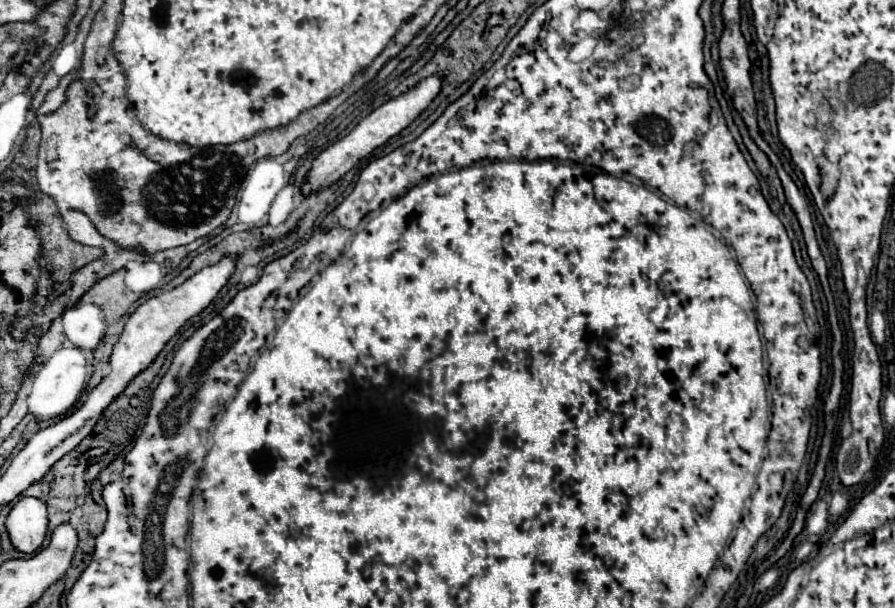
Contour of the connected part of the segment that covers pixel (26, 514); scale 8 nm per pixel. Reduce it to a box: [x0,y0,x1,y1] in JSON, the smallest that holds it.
[6,498,46,552]

